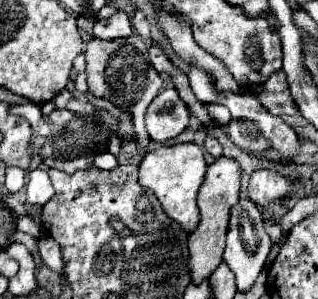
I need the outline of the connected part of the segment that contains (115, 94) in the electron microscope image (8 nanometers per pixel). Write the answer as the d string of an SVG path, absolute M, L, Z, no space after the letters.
M135 34L129 38L117 38L117 40L101 40L93 36L87 42L85 58L87 58L87 84L91 94L99 98L101 96L109 98L113 104L121 108L129 108L129 112L135 118L135 140L139 142L141 152L145 152L145 146L149 142L149 134L143 124L145 110L151 104L151 100L157 96L163 84L159 74L149 64L145 42L141 40L141 36L135 36Z

